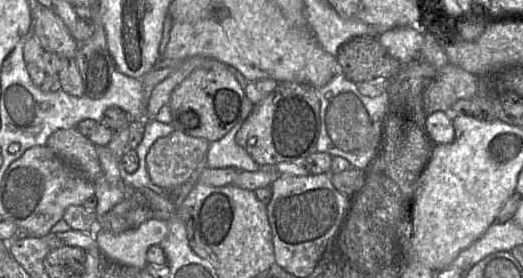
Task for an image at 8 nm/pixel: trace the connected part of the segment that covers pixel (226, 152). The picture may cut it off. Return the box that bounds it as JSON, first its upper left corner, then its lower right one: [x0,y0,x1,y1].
[205,96,260,172]

